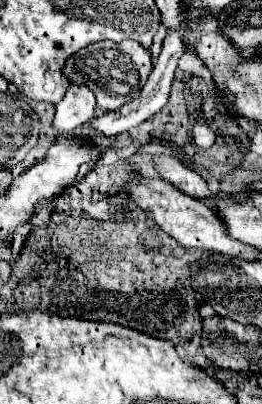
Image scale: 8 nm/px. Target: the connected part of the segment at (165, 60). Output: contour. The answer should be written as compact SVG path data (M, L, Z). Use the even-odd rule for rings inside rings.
M168 30L166 38L164 38L164 46L162 46L162 54L158 56L158 60L154 60L154 68L148 76L148 82L144 84L138 100L132 100L128 104L124 104L122 108L118 108L116 112L108 112L106 116L102 118L94 118L92 120L92 126L96 130L100 130L100 134L106 134L106 136L116 136L120 132L126 132L134 126L138 126L140 122L152 118L156 112L160 112L164 108L164 104L168 102L168 96L170 96L170 86L172 86L172 78L174 78L174 70L178 66L178 58L184 54L186 46L184 46L184 40L182 40L182 32L180 30Z

